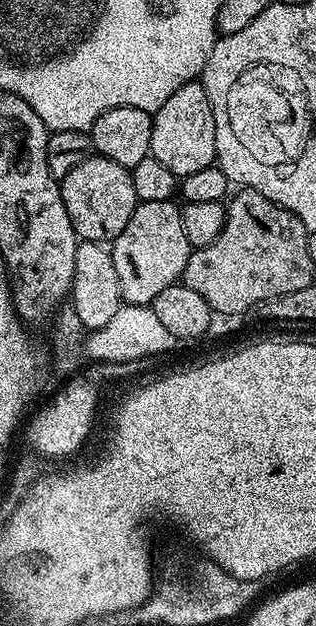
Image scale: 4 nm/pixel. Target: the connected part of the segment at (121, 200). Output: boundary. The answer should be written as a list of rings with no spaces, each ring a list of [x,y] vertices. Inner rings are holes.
[[[89,157],[79,163],[79,167],[67,171],[67,175],[60,178],[59,184],[63,207],[67,207],[71,227],[82,241],[112,243],[119,231],[127,227],[127,219],[131,219],[139,204],[132,172],[119,163],[111,163],[111,159],[106,157]]]

